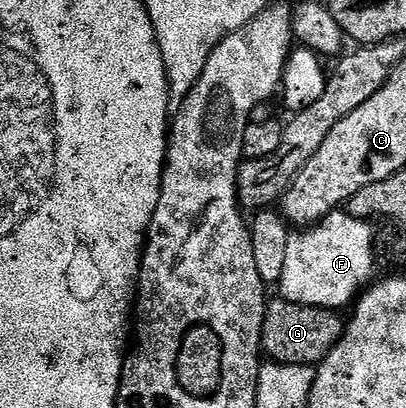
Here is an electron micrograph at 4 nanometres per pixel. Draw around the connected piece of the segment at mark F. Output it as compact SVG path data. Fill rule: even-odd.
M337 211L335 213L327 213L323 219L315 222L311 227L305 228L297 235L289 236L288 246L286 247L286 261L282 267L282 275L278 282L280 288L279 296L286 301L292 301L295 305L309 305L315 309L331 309L333 311L343 310L343 305L349 305L357 298L357 295L373 280L372 268L376 265L376 257L372 254L372 228L373 226L367 221L359 221L356 217L351 217L346 211Z

